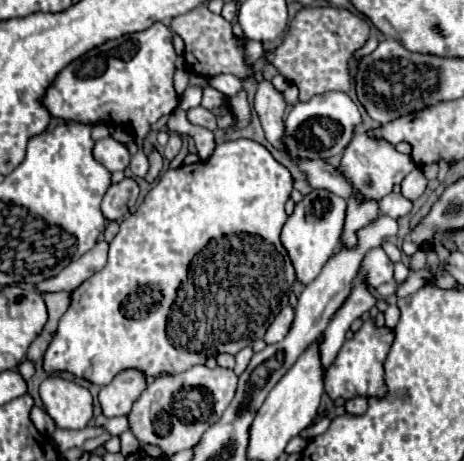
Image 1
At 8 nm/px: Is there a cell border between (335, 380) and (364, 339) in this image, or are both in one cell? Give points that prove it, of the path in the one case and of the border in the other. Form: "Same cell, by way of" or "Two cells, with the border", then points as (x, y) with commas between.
Same cell, by way of (349, 376), (366, 347)

